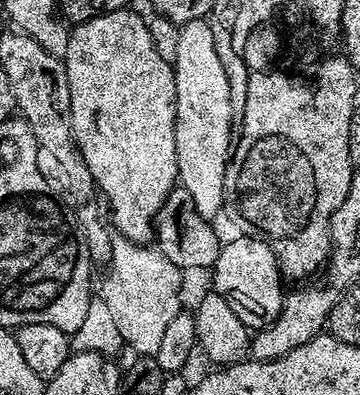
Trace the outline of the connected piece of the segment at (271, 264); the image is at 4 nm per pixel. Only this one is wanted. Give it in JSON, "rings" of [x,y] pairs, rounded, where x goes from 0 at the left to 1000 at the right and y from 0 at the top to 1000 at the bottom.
{"rings":[[[647,595],[647,608],[614,625],[597,668],[583,681],[586,727],[617,754],[628,754],[628,775],[672,805],[692,835],[719,835],[758,820],[789,772],[794,729],[786,729],[778,676],[767,661],[761,633],[733,608],[703,597]]]}

